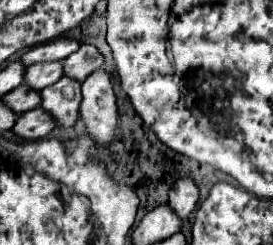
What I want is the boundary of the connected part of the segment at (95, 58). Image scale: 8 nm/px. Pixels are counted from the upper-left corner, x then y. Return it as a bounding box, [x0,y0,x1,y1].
[64,44,104,82]

